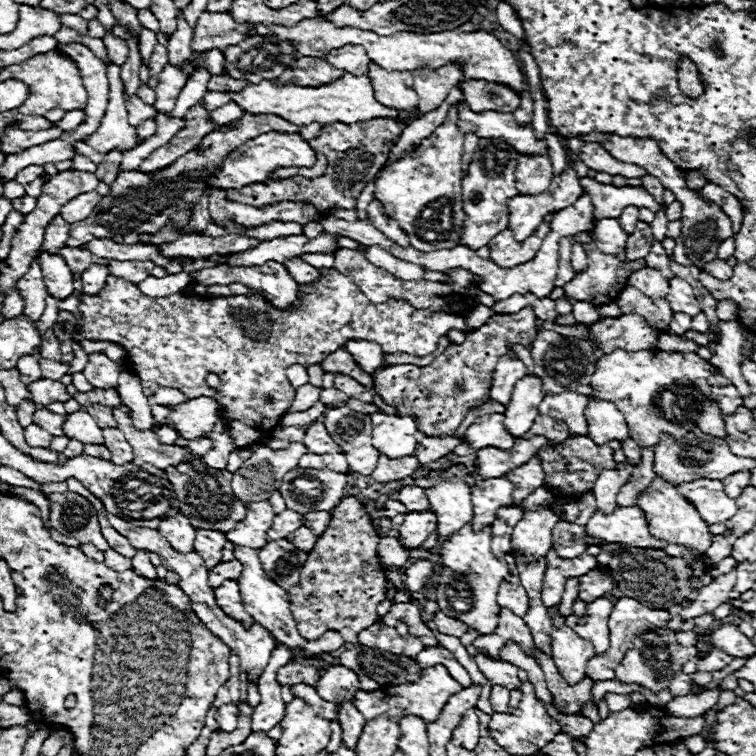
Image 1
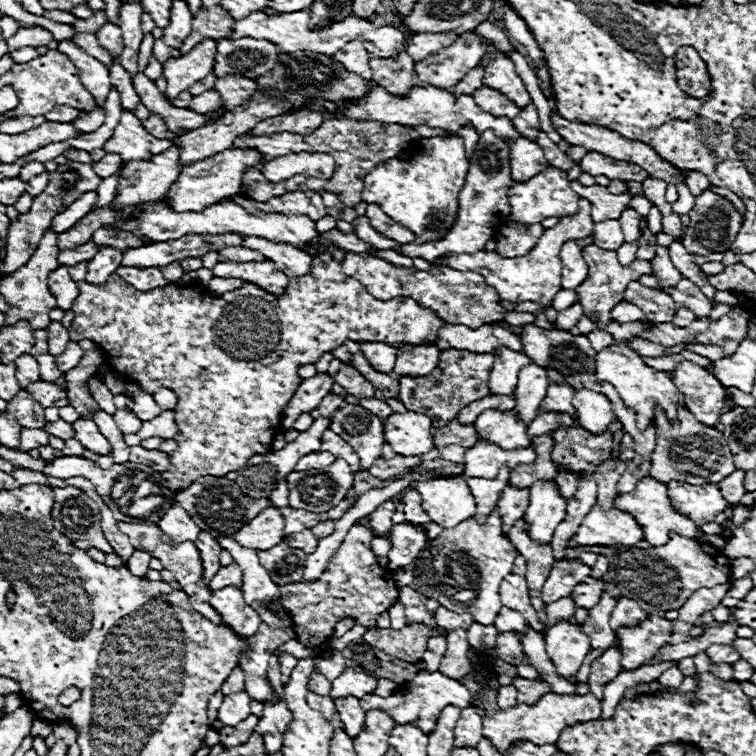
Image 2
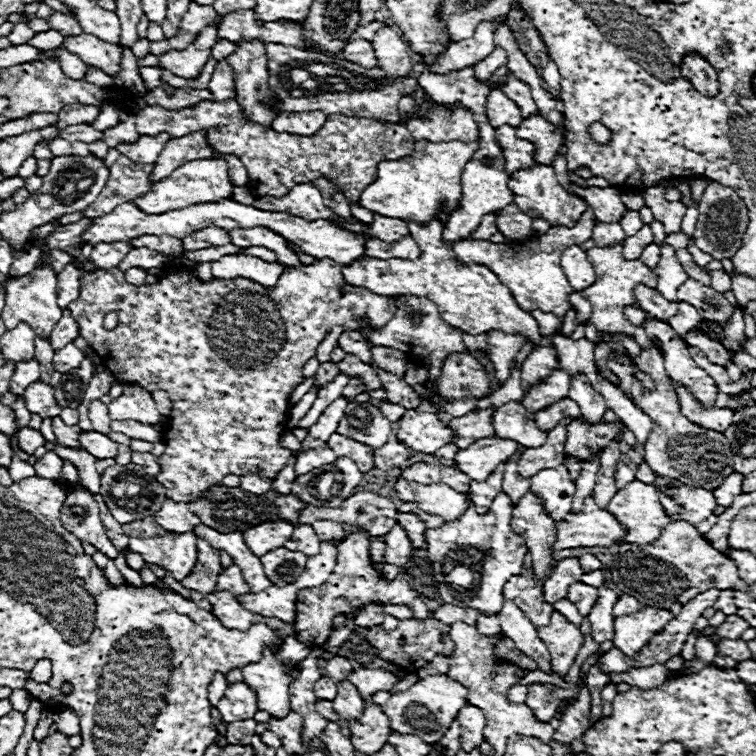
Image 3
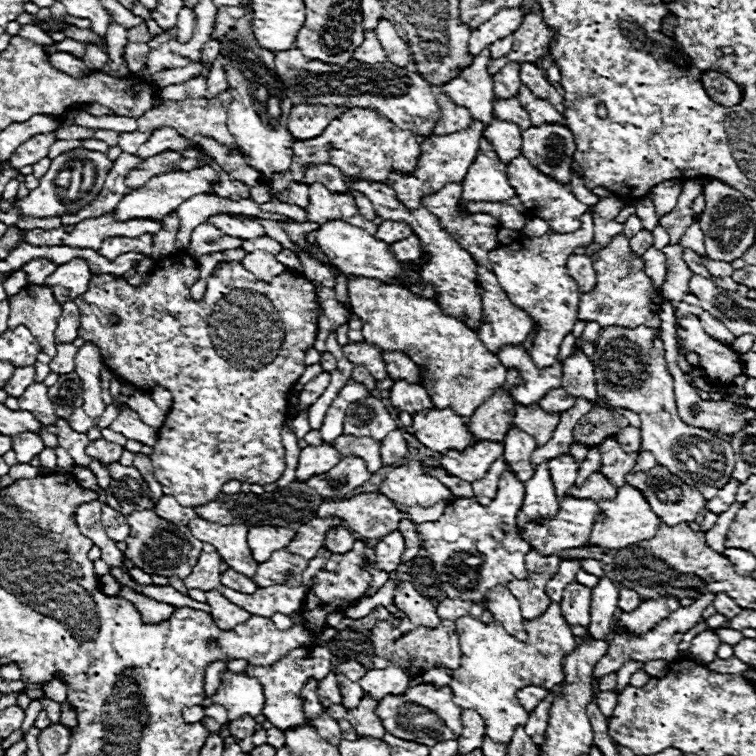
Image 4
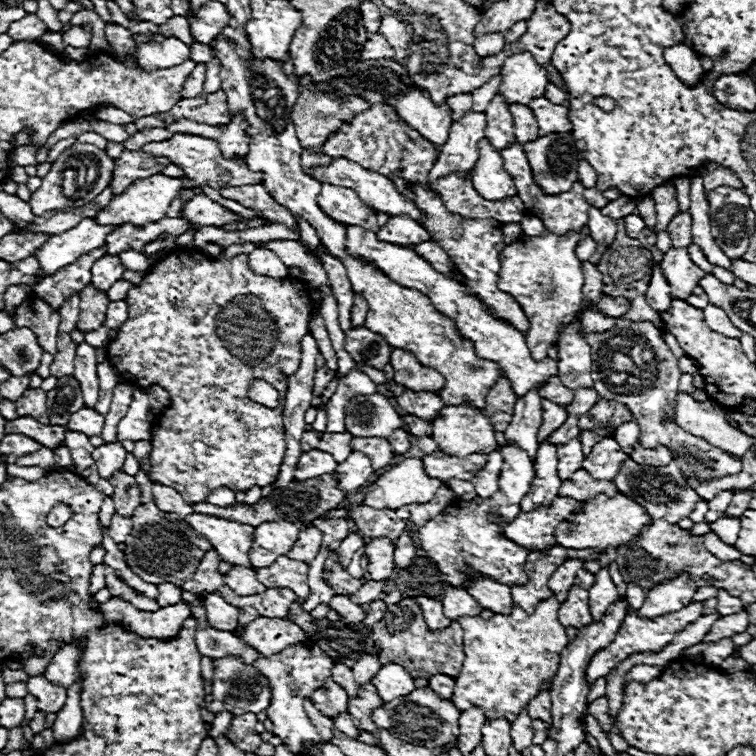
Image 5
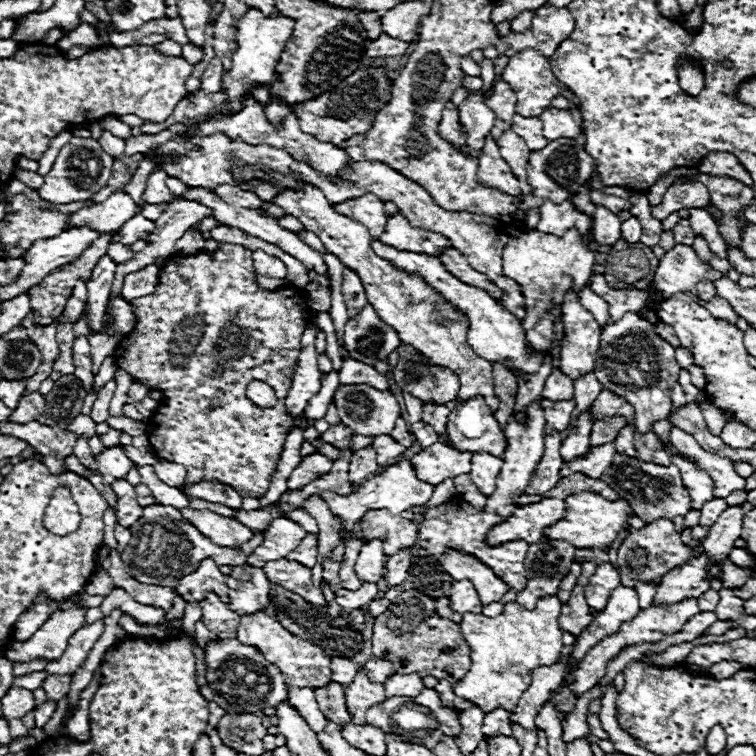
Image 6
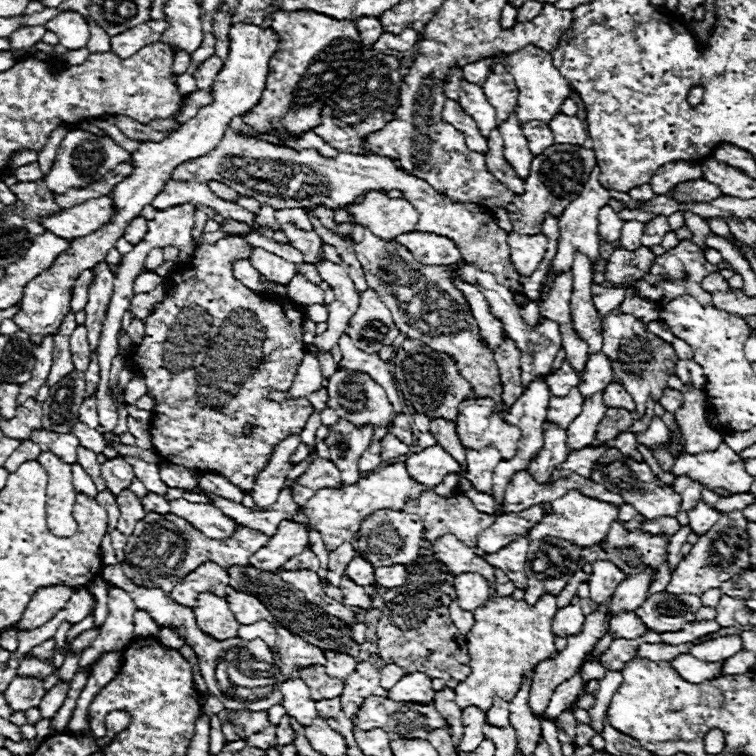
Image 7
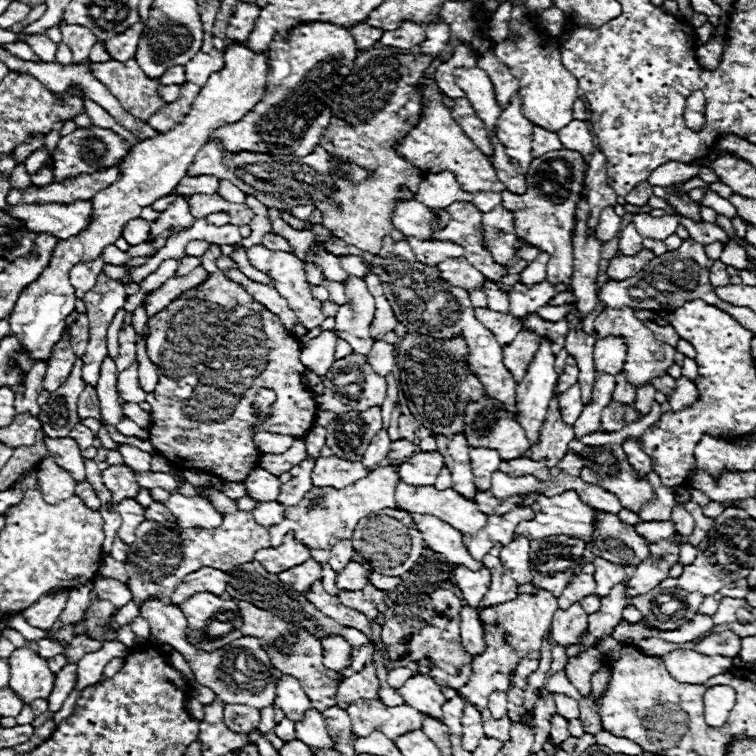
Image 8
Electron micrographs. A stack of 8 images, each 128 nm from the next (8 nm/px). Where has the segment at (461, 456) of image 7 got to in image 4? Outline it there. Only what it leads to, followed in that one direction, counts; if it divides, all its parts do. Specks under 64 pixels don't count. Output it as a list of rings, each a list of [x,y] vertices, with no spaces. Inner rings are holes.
[[[394,380],[394,386],[390,390],[390,402],[398,410],[404,410],[410,414],[432,408],[432,400],[428,392],[420,384],[408,384],[406,380]]]

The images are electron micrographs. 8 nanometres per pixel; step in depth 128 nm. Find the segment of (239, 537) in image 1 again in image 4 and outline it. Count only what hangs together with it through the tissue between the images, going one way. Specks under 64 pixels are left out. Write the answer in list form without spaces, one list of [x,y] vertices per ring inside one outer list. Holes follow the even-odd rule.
[[[254,526],[250,528],[248,544],[252,550],[252,556],[258,564],[266,562],[272,552],[282,550],[290,544],[294,538],[294,530],[282,528],[282,526]]]

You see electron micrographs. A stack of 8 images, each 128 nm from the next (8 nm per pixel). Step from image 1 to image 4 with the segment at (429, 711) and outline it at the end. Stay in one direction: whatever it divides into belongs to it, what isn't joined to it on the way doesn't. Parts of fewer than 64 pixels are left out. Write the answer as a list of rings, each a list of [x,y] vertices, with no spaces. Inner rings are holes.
[[[418,684],[414,688],[408,688],[402,696],[382,698],[382,702],[378,702],[376,714],[384,722],[386,732],[390,732],[402,740],[412,740],[418,744],[434,746],[434,744],[438,744],[438,740],[452,740],[452,738],[458,738],[462,732],[462,722],[460,722],[462,708],[458,708],[452,702],[452,696],[454,694],[452,694],[450,686],[434,688],[432,684]],[[426,708],[430,712],[434,712],[438,718],[426,718]],[[402,714],[414,714],[414,716],[402,716]]]

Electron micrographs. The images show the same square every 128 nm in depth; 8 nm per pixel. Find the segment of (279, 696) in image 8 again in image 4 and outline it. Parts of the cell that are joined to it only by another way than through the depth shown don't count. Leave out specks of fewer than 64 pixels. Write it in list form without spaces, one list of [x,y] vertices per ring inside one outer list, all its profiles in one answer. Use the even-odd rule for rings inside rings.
[[[326,712],[312,722],[312,726],[316,726],[318,734],[324,738],[324,740],[330,740],[330,744],[338,746],[342,742],[342,730],[338,726],[338,722],[334,718],[330,718]]]

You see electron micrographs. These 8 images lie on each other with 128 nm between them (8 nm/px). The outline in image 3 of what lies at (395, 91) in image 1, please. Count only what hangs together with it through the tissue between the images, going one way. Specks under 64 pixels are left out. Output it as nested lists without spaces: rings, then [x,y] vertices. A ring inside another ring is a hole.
[[[384,28],[374,36],[374,54],[378,56],[378,68],[386,72],[386,76],[402,78],[410,74],[410,46],[392,30]]]

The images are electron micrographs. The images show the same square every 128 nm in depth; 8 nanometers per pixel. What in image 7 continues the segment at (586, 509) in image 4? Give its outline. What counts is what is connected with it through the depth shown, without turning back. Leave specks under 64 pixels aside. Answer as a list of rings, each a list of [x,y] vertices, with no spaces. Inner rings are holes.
[[[538,504],[538,506],[526,508],[518,514],[510,512],[510,514],[498,516],[494,520],[494,524],[478,536],[478,544],[476,544],[474,552],[478,556],[498,552],[506,544],[510,544],[516,536],[526,536],[526,532],[530,532],[530,528],[534,528],[534,524],[538,524],[538,520],[542,520],[544,514],[546,514],[544,508]]]

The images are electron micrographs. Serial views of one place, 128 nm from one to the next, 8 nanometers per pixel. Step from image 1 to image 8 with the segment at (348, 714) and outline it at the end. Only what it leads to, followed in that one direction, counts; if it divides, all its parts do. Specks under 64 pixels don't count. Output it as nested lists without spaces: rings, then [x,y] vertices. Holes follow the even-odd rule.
[[[328,636],[322,640],[322,650],[324,650],[324,666],[334,672],[342,672],[344,668],[350,666],[350,646],[342,636]]]

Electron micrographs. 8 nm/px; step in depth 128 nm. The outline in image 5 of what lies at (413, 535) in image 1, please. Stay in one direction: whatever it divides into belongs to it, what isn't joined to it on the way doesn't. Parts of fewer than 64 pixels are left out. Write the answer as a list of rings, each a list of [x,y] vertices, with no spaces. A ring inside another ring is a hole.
[[[378,538],[378,540],[372,540],[366,544],[366,556],[370,558],[370,564],[368,564],[368,572],[370,572],[370,578],[372,580],[386,580],[396,564],[394,564],[394,542],[392,540],[386,540],[386,538]]]

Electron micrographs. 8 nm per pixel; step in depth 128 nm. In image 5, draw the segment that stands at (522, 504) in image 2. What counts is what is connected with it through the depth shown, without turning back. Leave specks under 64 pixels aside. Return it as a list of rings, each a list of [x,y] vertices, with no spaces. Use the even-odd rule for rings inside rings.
[[[532,388],[524,398],[518,398],[514,406],[512,422],[504,432],[506,442],[518,444],[524,452],[528,452],[532,460],[536,458],[540,446],[536,440],[536,432],[540,426],[540,412],[542,412],[540,400],[542,398],[538,396],[538,388]]]

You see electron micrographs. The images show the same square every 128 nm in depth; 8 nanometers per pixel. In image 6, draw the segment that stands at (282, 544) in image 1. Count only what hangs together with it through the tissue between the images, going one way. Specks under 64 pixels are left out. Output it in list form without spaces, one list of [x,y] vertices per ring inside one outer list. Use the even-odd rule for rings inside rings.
[[[278,560],[274,564],[266,564],[262,568],[266,572],[266,578],[272,584],[278,584],[282,588],[288,588],[290,592],[302,596],[306,602],[314,606],[326,606],[326,600],[322,592],[312,584],[312,572],[310,568],[292,562],[292,560]]]

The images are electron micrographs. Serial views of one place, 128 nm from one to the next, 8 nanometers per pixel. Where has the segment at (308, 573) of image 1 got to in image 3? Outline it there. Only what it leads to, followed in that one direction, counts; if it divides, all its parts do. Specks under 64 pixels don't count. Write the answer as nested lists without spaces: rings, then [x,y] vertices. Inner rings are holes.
[[[364,532],[348,534],[346,540],[338,546],[338,562],[334,566],[334,572],[326,580],[326,584],[318,586],[318,588],[298,592],[294,632],[296,632],[296,638],[302,644],[306,644],[308,648],[318,648],[328,640],[330,632],[334,630],[334,624],[332,624],[334,616],[356,612],[356,610],[360,610],[360,608],[364,608],[368,604],[376,604],[376,602],[378,604],[380,602],[408,604],[414,610],[414,618],[424,620],[424,618],[430,616],[430,610],[416,596],[416,592],[408,586],[406,580],[394,578],[392,582],[386,582],[384,574],[374,570],[374,562],[370,558],[368,548],[370,548],[370,540],[368,540],[368,536]]]

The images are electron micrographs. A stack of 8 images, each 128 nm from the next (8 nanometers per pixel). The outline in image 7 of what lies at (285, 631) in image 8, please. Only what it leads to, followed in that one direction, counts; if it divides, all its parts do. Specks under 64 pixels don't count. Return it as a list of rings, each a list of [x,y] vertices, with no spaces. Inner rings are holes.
[[[230,590],[226,600],[240,624],[254,624],[258,620],[274,622],[274,616],[268,612],[268,608],[256,596],[250,596],[250,594],[238,592],[238,590]],[[304,668],[300,672],[302,680],[306,682],[306,686],[310,688],[310,696],[314,700],[322,700],[322,698],[334,698],[334,696],[340,696],[342,694],[342,688],[344,688],[344,682],[342,680],[334,680],[332,676],[326,674],[324,668]]]

